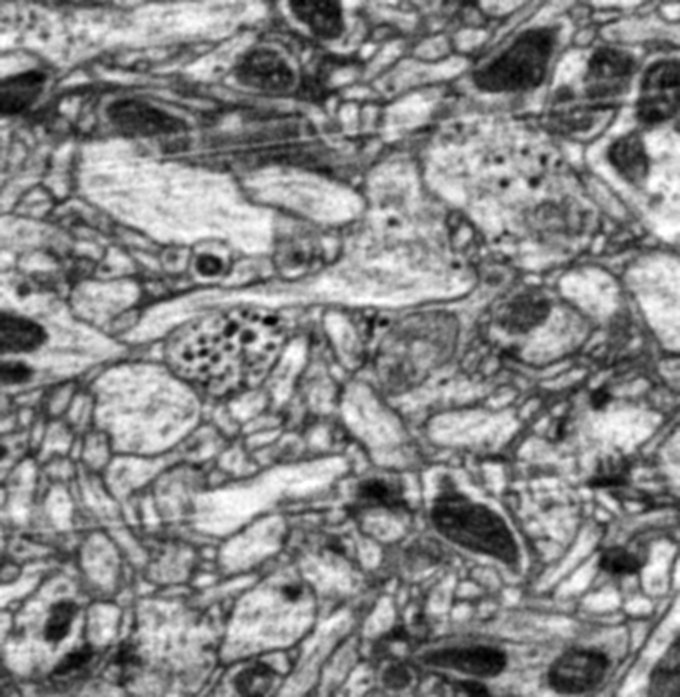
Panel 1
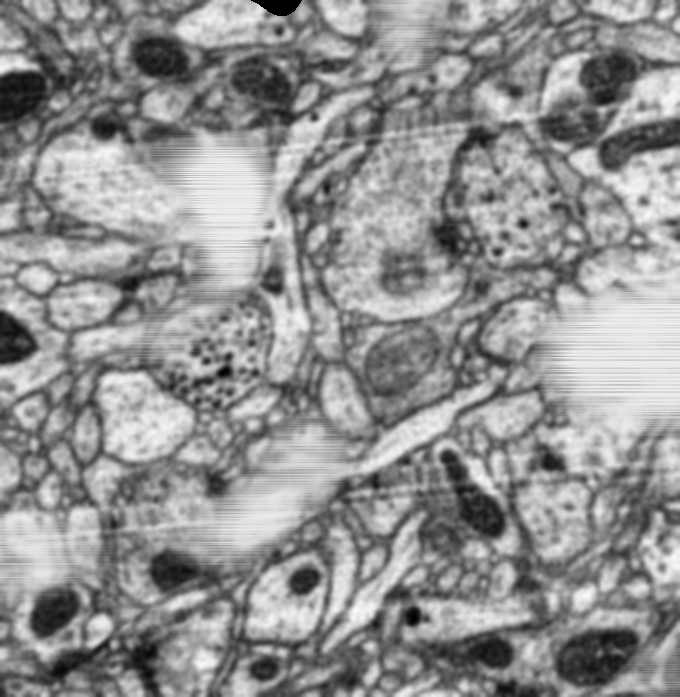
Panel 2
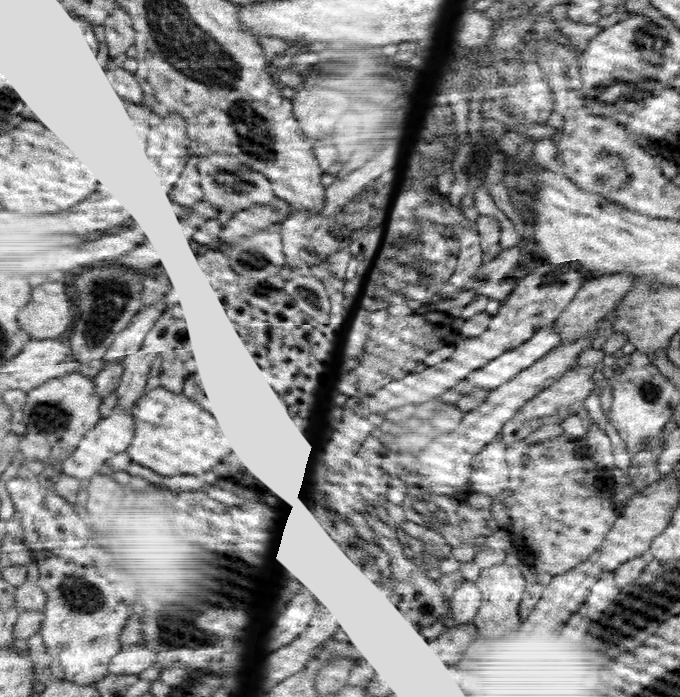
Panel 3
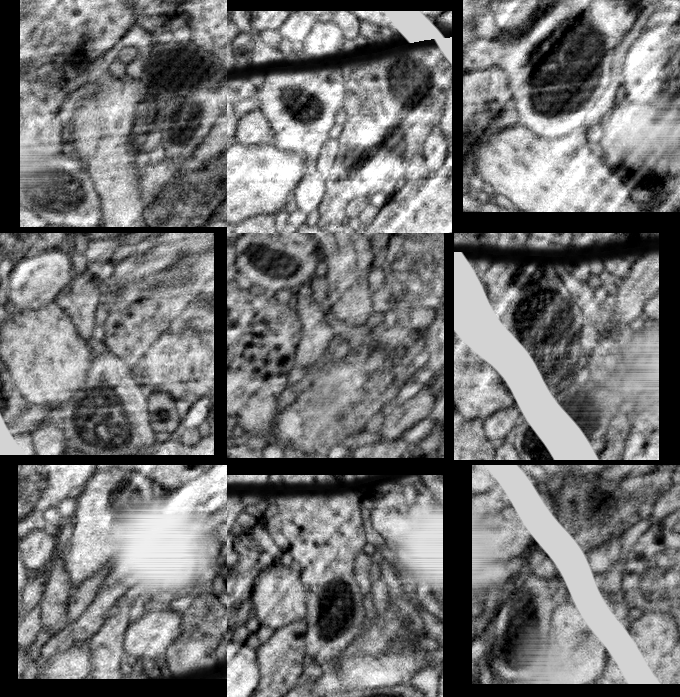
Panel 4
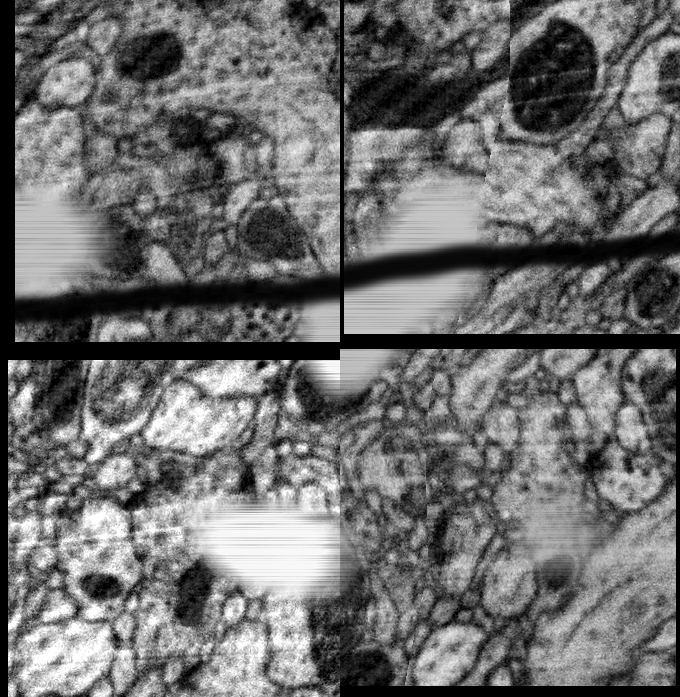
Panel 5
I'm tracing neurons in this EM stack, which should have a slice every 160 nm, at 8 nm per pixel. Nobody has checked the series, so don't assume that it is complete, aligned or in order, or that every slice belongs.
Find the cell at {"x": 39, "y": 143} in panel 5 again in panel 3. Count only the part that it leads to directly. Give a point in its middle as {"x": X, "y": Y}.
{"x": 37, "y": 172}

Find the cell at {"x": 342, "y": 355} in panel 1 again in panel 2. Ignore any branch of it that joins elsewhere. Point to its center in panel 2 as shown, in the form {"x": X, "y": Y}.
{"x": 327, "y": 337}

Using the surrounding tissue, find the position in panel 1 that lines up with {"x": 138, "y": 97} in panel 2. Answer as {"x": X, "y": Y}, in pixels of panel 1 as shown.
{"x": 149, "y": 89}

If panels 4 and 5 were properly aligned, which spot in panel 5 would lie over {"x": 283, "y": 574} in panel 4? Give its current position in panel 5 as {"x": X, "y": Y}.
{"x": 505, "y": 556}

